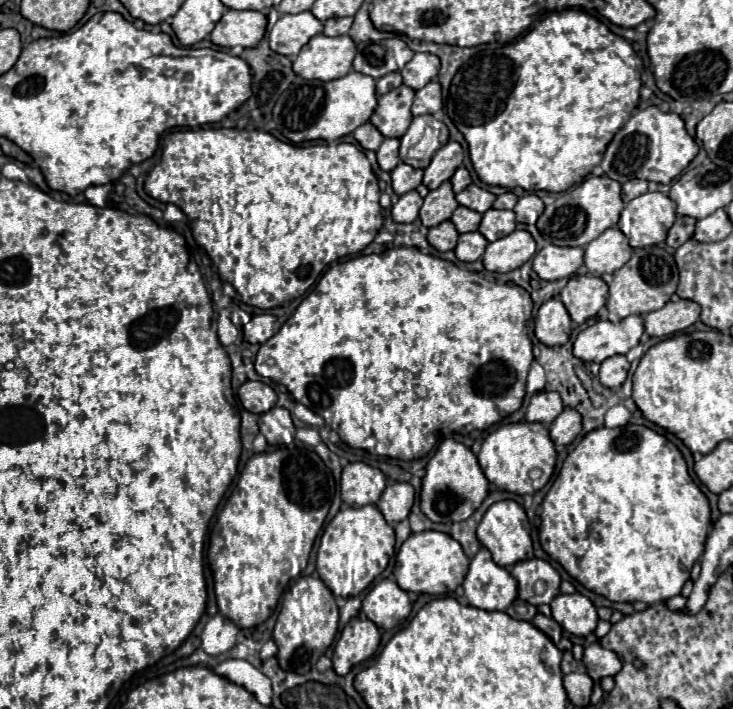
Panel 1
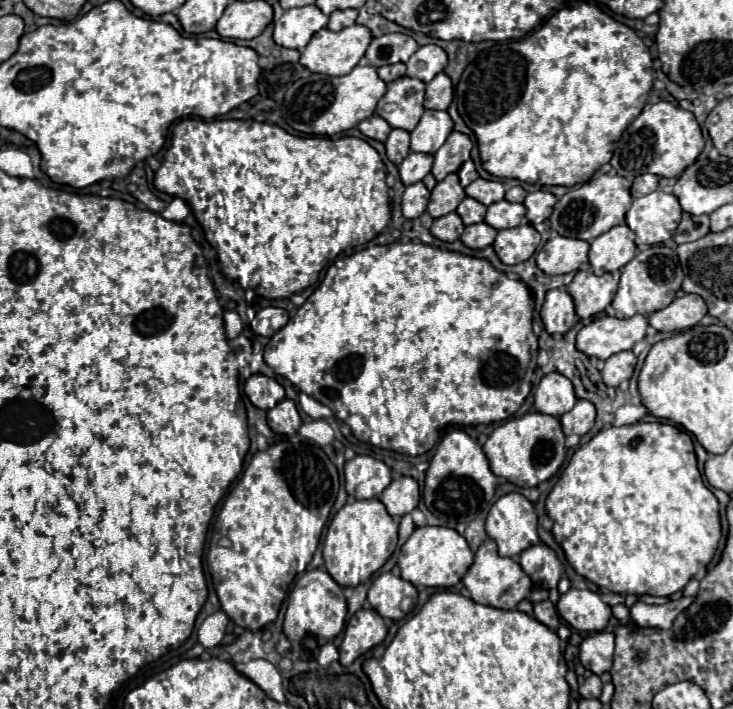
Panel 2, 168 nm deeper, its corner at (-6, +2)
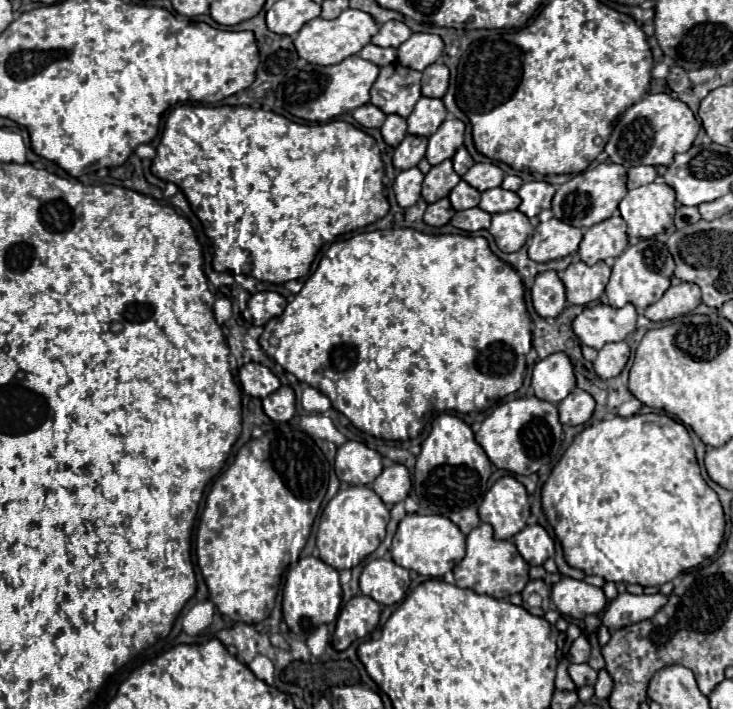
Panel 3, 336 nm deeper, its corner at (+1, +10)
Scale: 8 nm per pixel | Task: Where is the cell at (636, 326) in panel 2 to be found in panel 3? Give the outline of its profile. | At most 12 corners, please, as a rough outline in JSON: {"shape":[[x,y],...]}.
{"shape":[[633,304],[585,306],[573,320],[581,344],[595,350],[635,330]]}

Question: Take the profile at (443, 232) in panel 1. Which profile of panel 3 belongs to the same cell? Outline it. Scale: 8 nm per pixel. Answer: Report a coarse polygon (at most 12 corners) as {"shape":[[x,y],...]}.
{"shape":[[449,198],[433,202],[425,210],[429,226],[443,226],[451,220]]}

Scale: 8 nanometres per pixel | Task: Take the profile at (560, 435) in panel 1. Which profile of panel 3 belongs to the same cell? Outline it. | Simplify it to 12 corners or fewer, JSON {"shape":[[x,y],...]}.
{"shape":[[575,388],[557,404],[561,424],[585,424],[593,396]]}

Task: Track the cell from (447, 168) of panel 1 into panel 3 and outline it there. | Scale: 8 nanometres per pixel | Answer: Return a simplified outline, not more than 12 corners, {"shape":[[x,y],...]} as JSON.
{"shape":[[449,116],[429,138],[425,158],[441,164],[463,146],[465,124]]}

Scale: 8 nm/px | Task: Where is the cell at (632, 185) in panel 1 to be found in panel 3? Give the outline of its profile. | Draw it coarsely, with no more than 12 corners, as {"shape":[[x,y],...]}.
{"shape":[[653,166],[629,168],[627,188],[651,184],[657,178]]}

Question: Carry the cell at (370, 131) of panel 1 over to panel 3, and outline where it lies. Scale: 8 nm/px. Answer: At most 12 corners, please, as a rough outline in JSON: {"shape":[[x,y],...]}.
{"shape":[[369,102],[353,110],[365,128],[381,128],[387,116]]}

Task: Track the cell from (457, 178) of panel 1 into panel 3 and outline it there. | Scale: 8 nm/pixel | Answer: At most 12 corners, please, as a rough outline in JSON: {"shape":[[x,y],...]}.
{"shape":[[467,148],[453,156],[453,168],[463,176],[475,162]]}

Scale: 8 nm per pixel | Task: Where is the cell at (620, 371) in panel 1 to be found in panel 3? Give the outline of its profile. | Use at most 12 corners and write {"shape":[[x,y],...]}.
{"shape":[[611,342],[593,362],[601,378],[615,378],[629,360],[627,342]]}

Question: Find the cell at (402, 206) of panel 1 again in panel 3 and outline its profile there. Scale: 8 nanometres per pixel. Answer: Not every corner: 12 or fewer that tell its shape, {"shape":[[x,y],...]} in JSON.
{"shape":[[417,166],[399,172],[393,192],[399,206],[421,198],[423,174]]}

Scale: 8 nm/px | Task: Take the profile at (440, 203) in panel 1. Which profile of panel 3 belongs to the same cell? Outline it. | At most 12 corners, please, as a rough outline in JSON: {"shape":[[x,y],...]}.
{"shape":[[451,160],[425,174],[425,202],[447,196],[461,178]]}

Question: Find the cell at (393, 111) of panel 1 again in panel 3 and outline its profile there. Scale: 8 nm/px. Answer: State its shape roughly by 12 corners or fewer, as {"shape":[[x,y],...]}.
{"shape":[[383,66],[371,104],[407,118],[421,98],[421,72]]}

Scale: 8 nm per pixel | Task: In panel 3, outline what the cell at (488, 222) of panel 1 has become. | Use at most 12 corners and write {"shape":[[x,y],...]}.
{"shape":[[503,188],[485,190],[479,208],[489,214],[519,206],[519,196]]}

